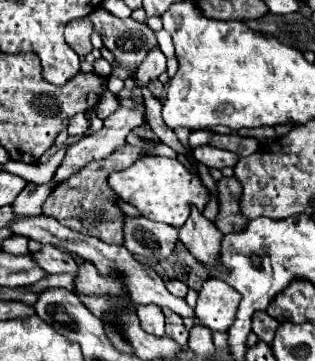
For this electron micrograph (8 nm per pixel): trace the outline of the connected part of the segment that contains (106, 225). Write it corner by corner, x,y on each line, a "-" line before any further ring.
124,145
120,149
116,149
108,159
96,161
96,163
88,163
88,167
84,167
82,171
78,171
76,175
72,175
68,181
60,183
64,187
60,187
60,197
52,195
46,199
46,203
42,205
44,215
48,217
56,217
58,223
64,223
64,227
74,229
78,233
84,235
92,235
98,239
104,239
104,243
112,243
112,245
122,245
124,237
122,237
122,225
124,225
124,215
122,211
116,207
116,195
114,191
108,187
106,179
112,171
116,169
126,169
130,167
138,157
142,157
146,151
140,147
132,147
132,145

